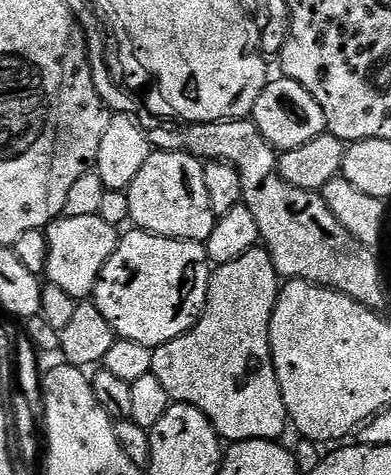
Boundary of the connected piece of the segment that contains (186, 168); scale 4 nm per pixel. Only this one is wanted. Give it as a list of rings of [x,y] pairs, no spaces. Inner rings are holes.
[[[163,149],[151,152],[149,159],[140,167],[136,179],[132,179],[129,189],[125,190],[130,208],[130,221],[147,233],[155,233],[157,237],[171,237],[181,241],[200,241],[205,243],[208,235],[212,235],[215,215],[208,203],[208,187],[204,183],[205,164],[190,153],[177,153]]]

